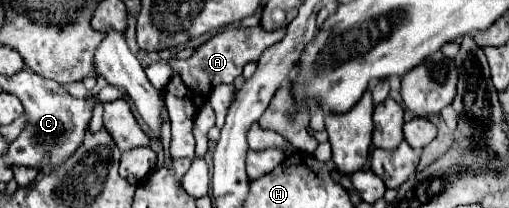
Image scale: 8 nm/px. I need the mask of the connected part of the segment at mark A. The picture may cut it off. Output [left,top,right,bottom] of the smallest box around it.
[165,25,285,159]

